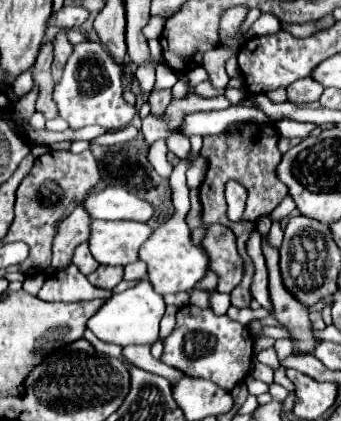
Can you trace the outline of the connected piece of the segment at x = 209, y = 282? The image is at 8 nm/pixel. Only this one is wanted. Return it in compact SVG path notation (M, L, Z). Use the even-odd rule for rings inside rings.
M208 271L208 275L204 275L204 279L200 283L196 283L194 289L200 289L200 291L208 291L212 293L216 289L216 283L218 283L218 275L214 275L212 271Z

